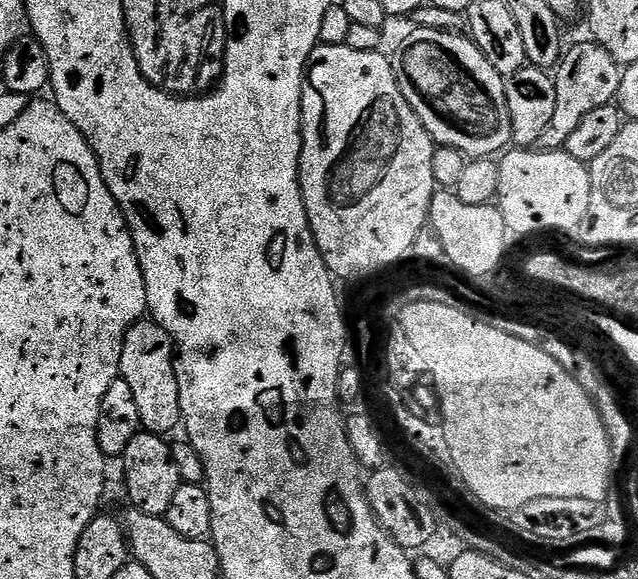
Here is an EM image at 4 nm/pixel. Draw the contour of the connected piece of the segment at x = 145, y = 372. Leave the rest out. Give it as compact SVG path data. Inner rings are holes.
M152 321L134 323L133 328L125 334L123 349L121 350L120 378L131 385L131 393L135 397L135 405L139 405L141 426L152 435L168 436L168 431L173 431L182 426L181 406L179 405L179 381L175 377L175 348L173 338L169 336L160 325Z

